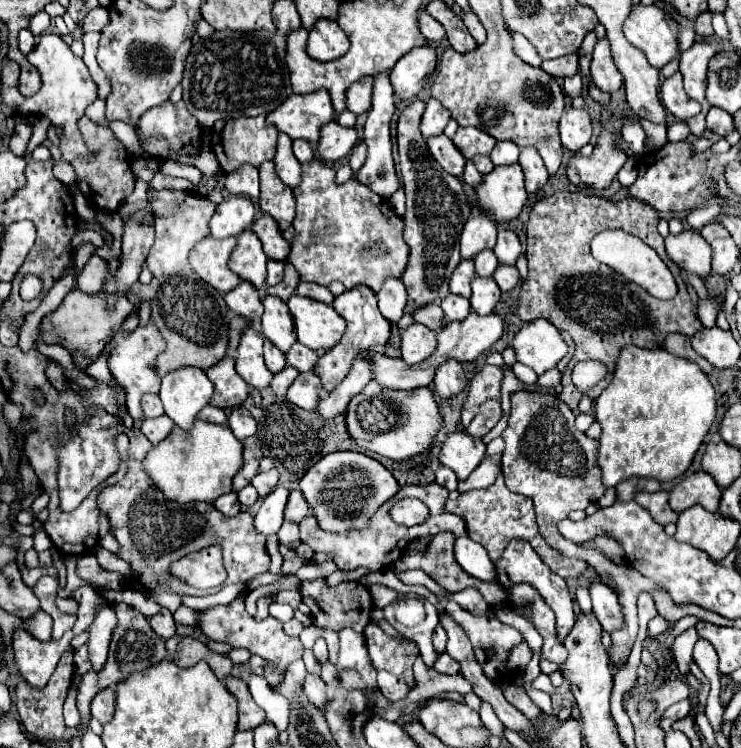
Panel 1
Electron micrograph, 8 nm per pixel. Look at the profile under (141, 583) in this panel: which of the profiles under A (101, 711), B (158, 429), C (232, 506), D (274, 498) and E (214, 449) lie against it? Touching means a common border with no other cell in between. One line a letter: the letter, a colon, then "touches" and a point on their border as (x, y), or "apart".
A: apart
B: touches (146, 437)
C: touches (225, 514)
D: touches (255, 528)
E: touches (162, 490)

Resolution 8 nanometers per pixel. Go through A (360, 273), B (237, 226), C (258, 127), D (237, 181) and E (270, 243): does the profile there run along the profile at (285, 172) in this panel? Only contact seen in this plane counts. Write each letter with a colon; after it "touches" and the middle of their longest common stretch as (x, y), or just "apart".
A: touches (300, 178)
B: apart
C: touches (276, 146)
D: apart
E: apart

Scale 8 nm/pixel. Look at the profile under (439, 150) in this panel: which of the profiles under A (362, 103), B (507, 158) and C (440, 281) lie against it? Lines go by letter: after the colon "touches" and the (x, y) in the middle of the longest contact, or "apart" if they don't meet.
A: apart
B: apart
C: touches (438, 163)

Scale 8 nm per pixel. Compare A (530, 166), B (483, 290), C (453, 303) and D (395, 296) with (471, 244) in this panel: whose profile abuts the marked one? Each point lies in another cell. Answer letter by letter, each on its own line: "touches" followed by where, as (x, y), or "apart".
A: apart
B: apart
C: apart
D: apart

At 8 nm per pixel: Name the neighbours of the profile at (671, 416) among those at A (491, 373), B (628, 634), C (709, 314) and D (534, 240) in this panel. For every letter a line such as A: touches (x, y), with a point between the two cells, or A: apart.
A: apart
B: touches (597, 465)
C: apart
D: touches (618, 359)

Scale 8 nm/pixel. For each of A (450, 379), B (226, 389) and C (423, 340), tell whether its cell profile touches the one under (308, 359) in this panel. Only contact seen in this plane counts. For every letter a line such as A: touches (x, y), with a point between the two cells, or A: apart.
A: apart
B: apart
C: apart

